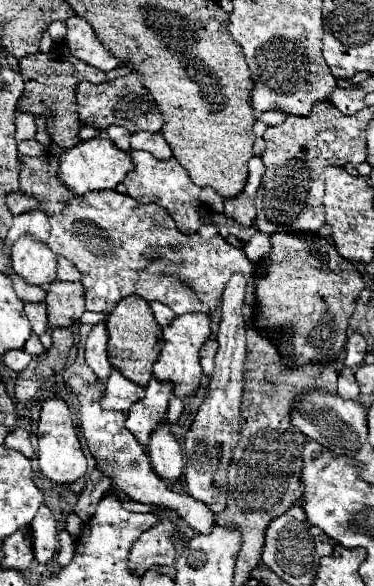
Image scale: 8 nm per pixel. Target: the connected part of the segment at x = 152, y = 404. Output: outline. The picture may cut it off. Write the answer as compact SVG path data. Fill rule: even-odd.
M152 378L150 384L146 386L144 400L132 404L126 418L126 428L134 434L134 438L142 446L148 446L154 428L158 428L158 424L166 420L170 398L172 398L170 384Z

